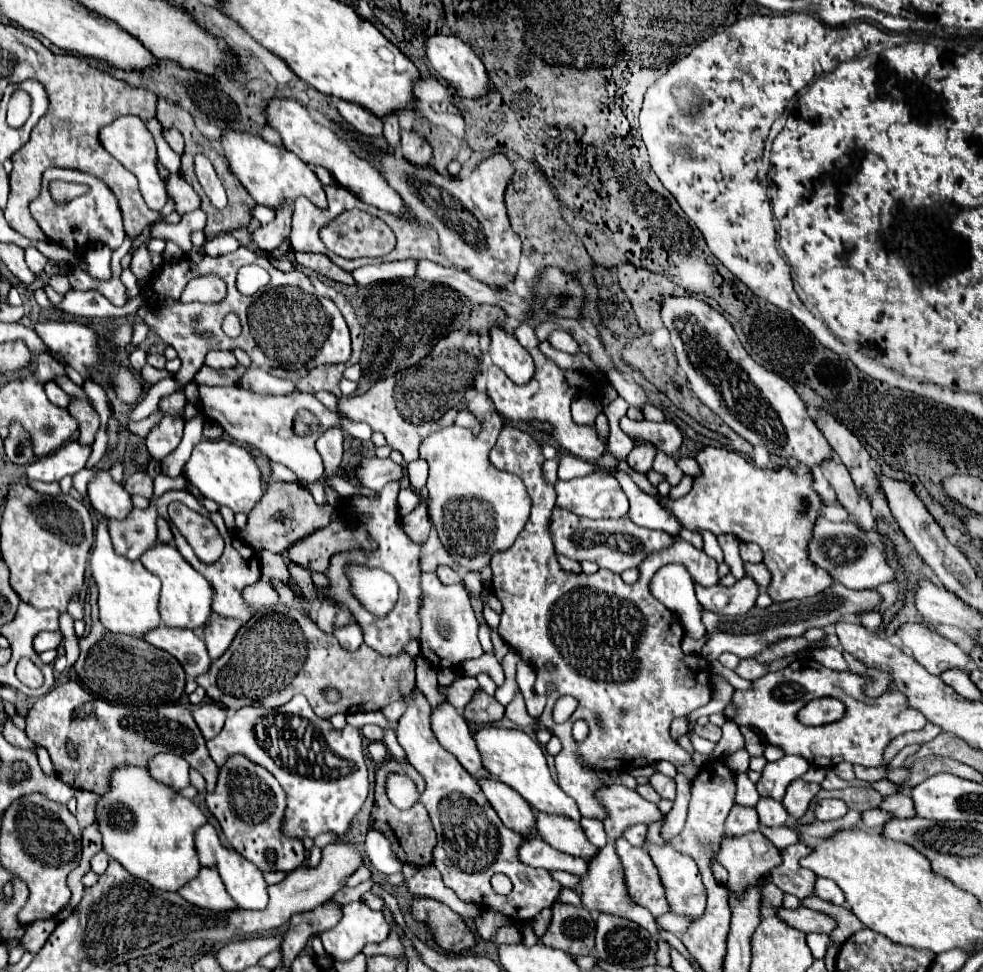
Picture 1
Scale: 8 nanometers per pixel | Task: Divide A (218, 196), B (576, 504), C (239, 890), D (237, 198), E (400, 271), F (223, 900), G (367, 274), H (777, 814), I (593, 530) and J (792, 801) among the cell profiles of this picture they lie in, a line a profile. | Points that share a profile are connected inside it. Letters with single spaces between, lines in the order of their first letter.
A
B
C
D
E G
F
H
I
J

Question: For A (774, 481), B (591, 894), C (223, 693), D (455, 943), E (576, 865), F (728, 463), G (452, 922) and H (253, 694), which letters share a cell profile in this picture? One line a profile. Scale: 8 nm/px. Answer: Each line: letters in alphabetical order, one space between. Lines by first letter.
A F
B
C H
D G
E

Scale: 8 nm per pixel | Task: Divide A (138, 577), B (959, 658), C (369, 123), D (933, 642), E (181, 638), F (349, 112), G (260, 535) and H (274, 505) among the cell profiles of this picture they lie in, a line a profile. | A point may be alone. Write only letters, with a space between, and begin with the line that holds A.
A
B D
C F
E
G H

